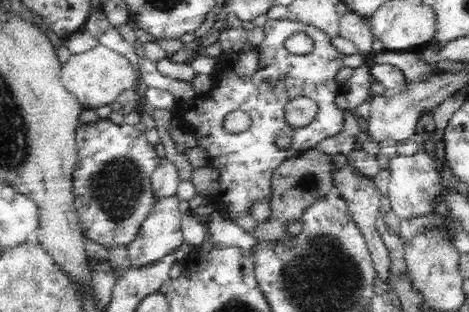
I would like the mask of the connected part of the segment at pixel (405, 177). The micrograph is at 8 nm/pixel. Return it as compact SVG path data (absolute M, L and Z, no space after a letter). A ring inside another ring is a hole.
M419 145L412 156L396 156L389 162L390 184L387 196L390 198L391 210L402 220L425 216L436 208L444 192L442 175L436 167L436 160L426 151L426 145Z

